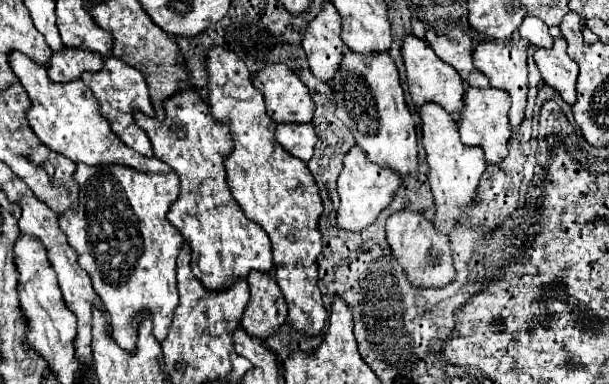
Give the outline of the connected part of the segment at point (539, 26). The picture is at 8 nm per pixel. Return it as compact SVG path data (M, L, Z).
M526 16L522 20L520 36L526 38L534 46L542 46L542 48L550 48L552 46L552 36L548 34L548 26L536 16Z

